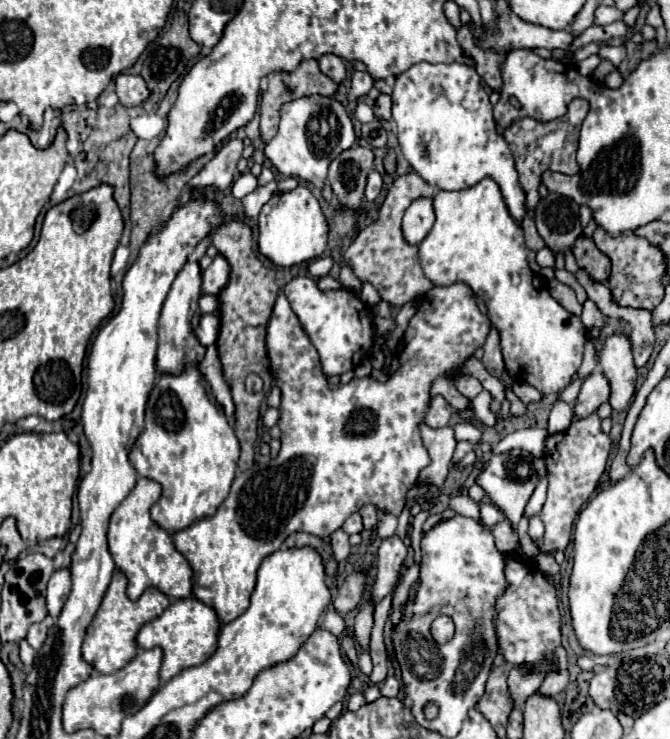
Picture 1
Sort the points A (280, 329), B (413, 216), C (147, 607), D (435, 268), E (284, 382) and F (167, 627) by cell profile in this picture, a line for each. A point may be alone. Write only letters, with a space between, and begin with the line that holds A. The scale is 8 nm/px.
A E
B
C
D
F

